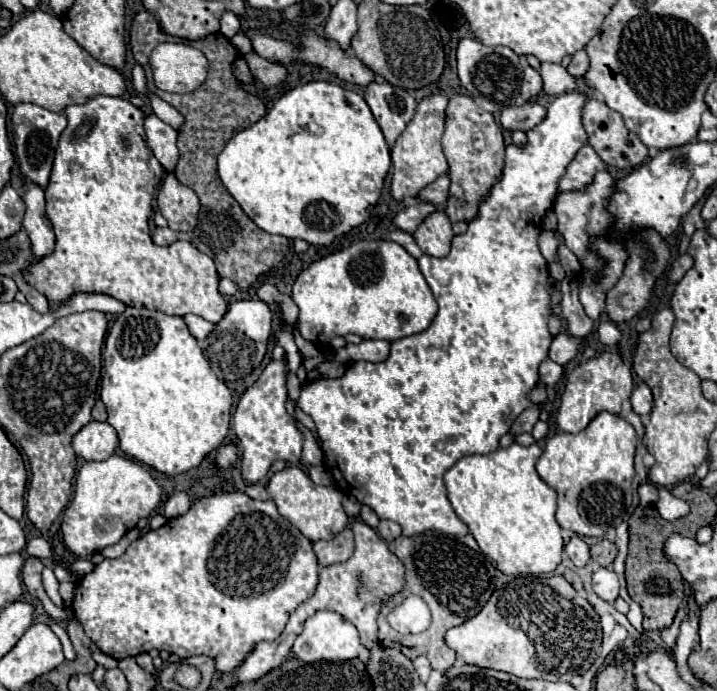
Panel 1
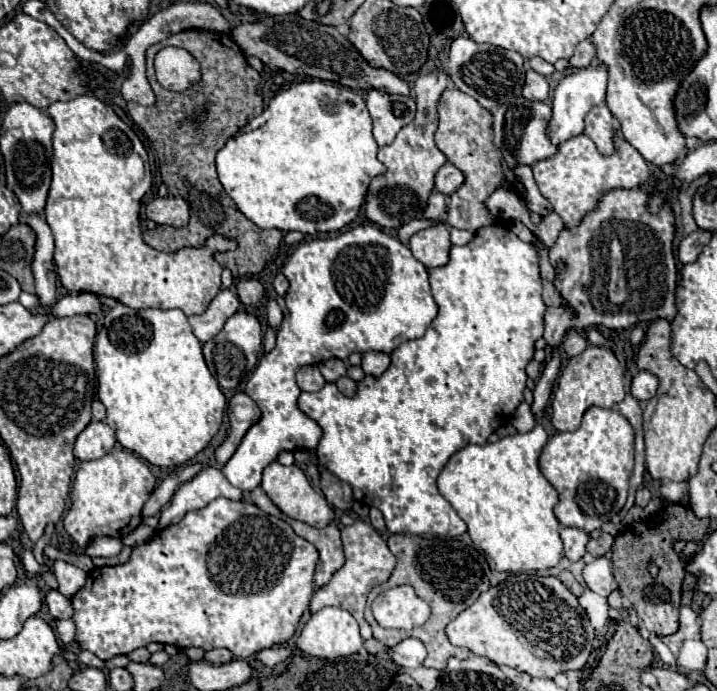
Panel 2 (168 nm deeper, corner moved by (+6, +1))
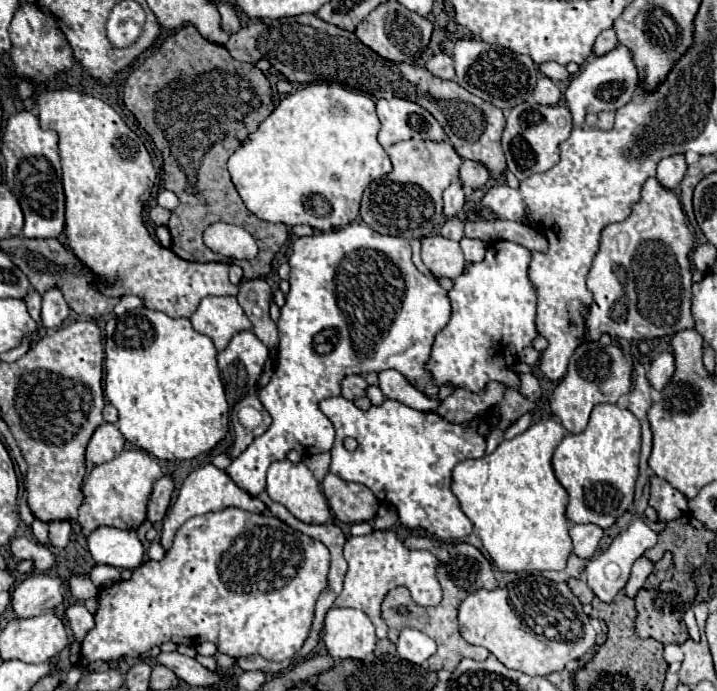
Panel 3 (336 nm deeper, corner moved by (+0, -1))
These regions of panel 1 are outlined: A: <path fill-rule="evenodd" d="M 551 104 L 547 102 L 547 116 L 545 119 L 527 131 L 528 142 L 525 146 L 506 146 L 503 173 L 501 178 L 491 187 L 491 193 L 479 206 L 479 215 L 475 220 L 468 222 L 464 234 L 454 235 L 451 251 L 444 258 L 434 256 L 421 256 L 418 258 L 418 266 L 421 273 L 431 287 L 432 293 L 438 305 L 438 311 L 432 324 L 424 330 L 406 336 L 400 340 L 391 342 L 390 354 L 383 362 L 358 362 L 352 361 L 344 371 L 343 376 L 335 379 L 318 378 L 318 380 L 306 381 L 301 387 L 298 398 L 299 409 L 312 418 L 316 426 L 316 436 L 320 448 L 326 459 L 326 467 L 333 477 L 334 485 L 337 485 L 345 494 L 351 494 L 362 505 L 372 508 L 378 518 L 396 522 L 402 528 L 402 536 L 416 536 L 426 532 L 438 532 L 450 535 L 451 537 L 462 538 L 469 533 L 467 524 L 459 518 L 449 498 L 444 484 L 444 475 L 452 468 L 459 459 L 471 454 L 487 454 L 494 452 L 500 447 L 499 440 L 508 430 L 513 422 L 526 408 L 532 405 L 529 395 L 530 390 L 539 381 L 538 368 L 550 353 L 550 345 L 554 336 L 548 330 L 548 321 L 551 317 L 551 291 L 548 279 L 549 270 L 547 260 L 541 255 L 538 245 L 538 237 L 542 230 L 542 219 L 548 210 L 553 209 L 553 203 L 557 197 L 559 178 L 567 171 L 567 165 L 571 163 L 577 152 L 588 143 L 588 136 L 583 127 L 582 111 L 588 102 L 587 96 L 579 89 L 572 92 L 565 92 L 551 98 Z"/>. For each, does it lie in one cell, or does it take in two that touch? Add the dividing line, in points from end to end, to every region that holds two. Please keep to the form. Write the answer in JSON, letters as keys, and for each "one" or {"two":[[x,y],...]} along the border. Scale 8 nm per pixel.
{"A":"one"}

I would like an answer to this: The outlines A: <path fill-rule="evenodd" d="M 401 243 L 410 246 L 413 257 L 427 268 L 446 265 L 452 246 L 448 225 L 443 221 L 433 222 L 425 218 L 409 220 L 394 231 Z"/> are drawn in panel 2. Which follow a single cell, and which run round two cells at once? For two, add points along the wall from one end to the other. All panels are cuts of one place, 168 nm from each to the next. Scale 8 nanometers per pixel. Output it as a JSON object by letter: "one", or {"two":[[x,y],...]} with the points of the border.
{"A":{"two":[[434,223],[418,230],[408,240],[408,244]]}}

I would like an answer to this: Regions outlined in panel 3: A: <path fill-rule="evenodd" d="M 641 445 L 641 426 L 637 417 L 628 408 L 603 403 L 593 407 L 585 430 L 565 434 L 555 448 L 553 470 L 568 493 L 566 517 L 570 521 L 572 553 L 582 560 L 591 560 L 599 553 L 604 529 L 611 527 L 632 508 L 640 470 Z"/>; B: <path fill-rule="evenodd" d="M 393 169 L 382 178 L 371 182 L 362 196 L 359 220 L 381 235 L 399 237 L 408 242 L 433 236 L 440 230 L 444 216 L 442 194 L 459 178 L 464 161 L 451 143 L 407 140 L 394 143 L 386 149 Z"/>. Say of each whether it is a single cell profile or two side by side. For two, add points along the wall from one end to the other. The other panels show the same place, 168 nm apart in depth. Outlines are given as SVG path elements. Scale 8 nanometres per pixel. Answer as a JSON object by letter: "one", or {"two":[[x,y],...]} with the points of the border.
{"A":{"two":[[570,524],[591,523],[603,530]]},"B":"one"}

